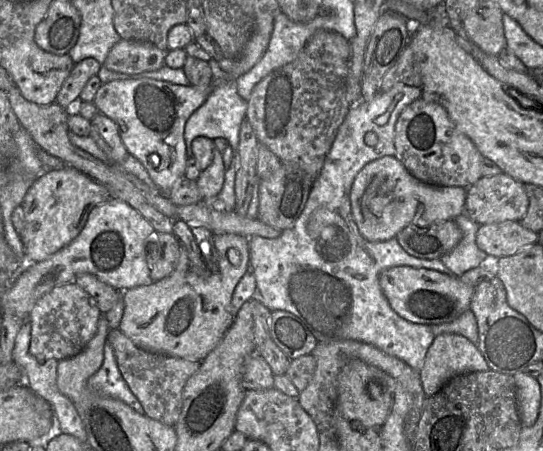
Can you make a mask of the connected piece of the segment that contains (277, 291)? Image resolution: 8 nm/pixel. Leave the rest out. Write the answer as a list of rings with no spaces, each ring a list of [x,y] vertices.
[[[400,83],[386,92],[378,92],[370,101],[359,101],[353,105],[338,129],[295,224],[283,230],[277,238],[249,237],[250,266],[257,284],[256,297],[268,309],[294,314],[318,342],[355,340],[367,343],[418,371],[437,335],[459,334],[477,346],[476,318],[471,310],[467,310],[451,322],[427,325],[399,316],[380,287],[379,276],[384,270],[410,266],[454,275],[439,259],[426,260],[409,255],[395,238],[381,242],[365,239],[353,218],[350,193],[355,177],[367,163],[395,156],[397,120],[402,111],[421,96],[421,88]]]

